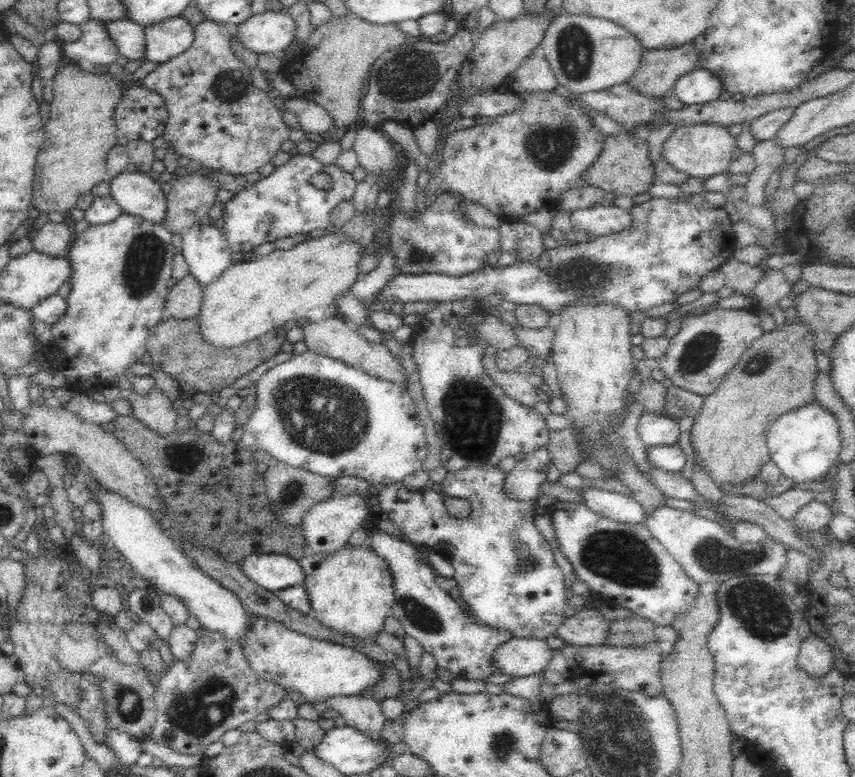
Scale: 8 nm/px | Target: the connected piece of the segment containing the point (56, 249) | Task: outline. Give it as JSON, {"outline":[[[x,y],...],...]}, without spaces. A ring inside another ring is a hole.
{"outline":[[[48,221],[30,239],[34,251],[48,257],[66,257],[73,234],[66,224]]]}

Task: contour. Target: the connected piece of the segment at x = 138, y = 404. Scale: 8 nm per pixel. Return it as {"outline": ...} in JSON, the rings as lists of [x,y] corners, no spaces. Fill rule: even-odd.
{"outline":[[[154,388],[152,394],[148,396],[141,396],[132,391],[130,397],[126,399],[134,407],[133,416],[156,435],[165,437],[176,431],[180,415],[177,408],[174,408],[174,403],[170,402],[158,388]]]}

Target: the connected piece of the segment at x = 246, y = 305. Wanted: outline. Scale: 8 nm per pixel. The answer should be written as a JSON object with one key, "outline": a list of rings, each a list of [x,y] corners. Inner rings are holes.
{"outline":[[[336,231],[327,233],[314,240],[302,241],[290,250],[275,250],[253,261],[232,263],[216,280],[202,287],[202,304],[196,316],[198,331],[204,340],[217,348],[233,348],[252,341],[264,333],[282,326],[285,322],[304,319],[306,312],[317,306],[328,307],[334,304],[334,298],[349,290],[356,280],[358,260],[364,255],[364,249],[354,241],[346,239]]]}

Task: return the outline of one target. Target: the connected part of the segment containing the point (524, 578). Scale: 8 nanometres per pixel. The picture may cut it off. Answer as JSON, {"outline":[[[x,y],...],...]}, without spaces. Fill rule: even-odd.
{"outline":[[[472,465],[464,470],[448,473],[448,476],[444,478],[444,481],[439,487],[430,486],[427,488],[420,488],[420,490],[409,490],[404,486],[403,482],[392,484],[392,486],[384,486],[384,488],[378,490],[378,502],[380,502],[380,508],[382,508],[379,516],[394,522],[394,524],[398,526],[404,540],[410,541],[418,547],[424,546],[429,553],[435,552],[436,550],[442,552],[446,558],[450,559],[455,570],[453,579],[456,581],[456,588],[460,591],[461,600],[465,603],[467,610],[470,610],[470,614],[476,617],[478,621],[492,628],[511,632],[512,636],[516,638],[545,639],[552,635],[552,632],[555,632],[556,628],[559,628],[559,626],[565,622],[563,612],[568,598],[566,597],[566,586],[564,585],[564,581],[567,574],[558,567],[556,561],[554,561],[554,551],[552,547],[550,547],[550,544],[544,539],[538,529],[536,529],[536,525],[534,525],[534,516],[537,508],[536,497],[530,500],[516,500],[512,497],[508,497],[508,495],[504,493],[503,488],[506,476],[507,474],[504,474],[497,466],[482,467],[479,465]],[[444,495],[468,499],[471,504],[470,514],[464,518],[452,516],[445,507]]]}

